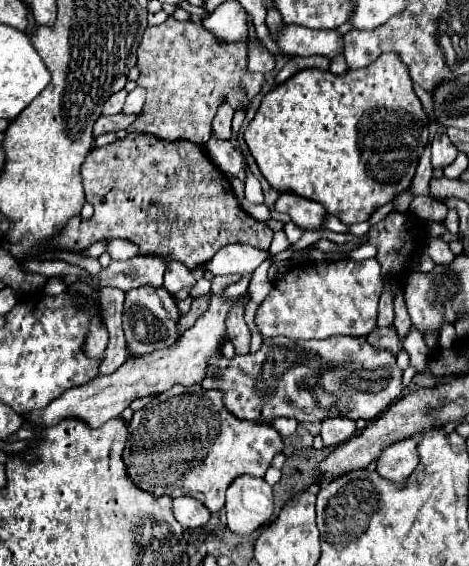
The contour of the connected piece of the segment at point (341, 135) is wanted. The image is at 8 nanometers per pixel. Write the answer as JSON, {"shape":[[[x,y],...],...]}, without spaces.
{"shape":[[[387,52],[387,54],[381,54],[375,62],[371,62],[369,66],[365,68],[359,68],[359,70],[347,70],[345,74],[333,74],[329,70],[317,70],[317,68],[305,68],[305,70],[299,70],[297,74],[293,74],[287,82],[275,86],[273,90],[269,90],[263,100],[261,100],[261,106],[255,114],[255,118],[249,122],[249,126],[245,128],[245,142],[249,146],[249,152],[251,156],[255,158],[261,174],[265,176],[265,180],[279,192],[287,190],[287,192],[295,192],[303,198],[309,198],[309,200],[315,200],[319,204],[325,206],[325,210],[333,216],[337,216],[343,224],[355,224],[355,222],[365,222],[371,212],[375,212],[377,208],[381,208],[383,204],[391,202],[393,196],[405,188],[411,186],[411,180],[413,180],[413,174],[415,174],[415,168],[417,168],[417,162],[419,162],[419,156],[423,152],[423,148],[427,146],[429,142],[429,118],[427,114],[423,112],[423,106],[413,90],[413,80],[411,76],[407,74],[407,66],[401,64],[401,58],[399,54],[395,52]]]}

